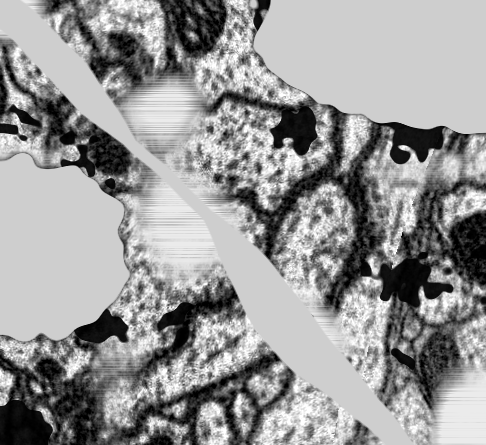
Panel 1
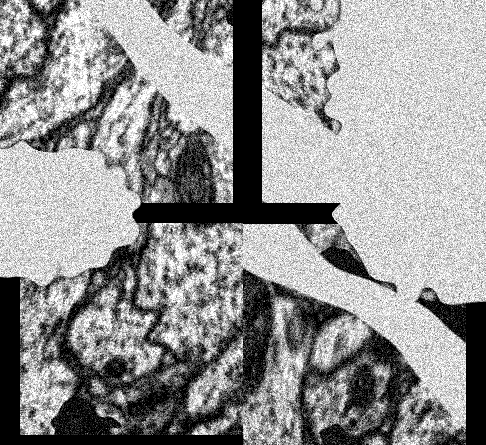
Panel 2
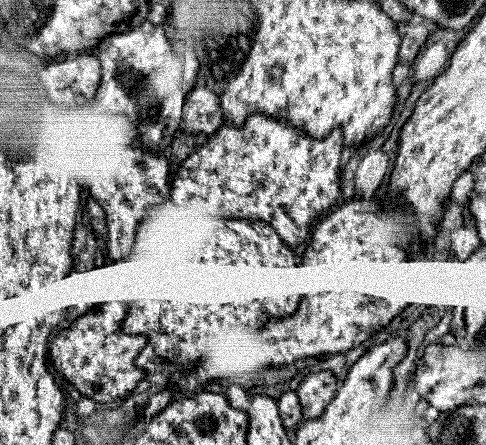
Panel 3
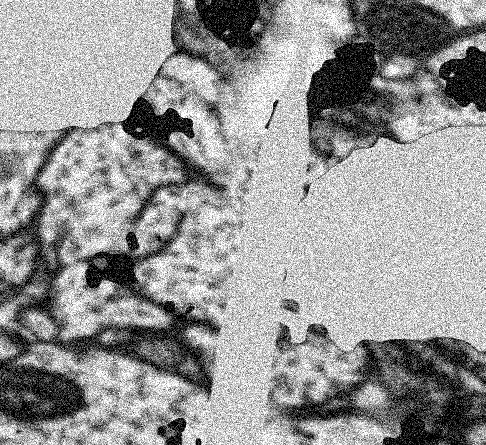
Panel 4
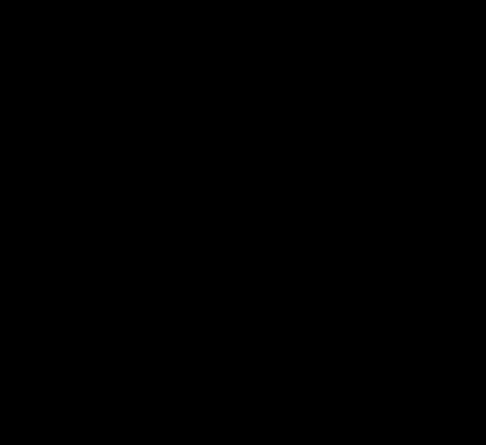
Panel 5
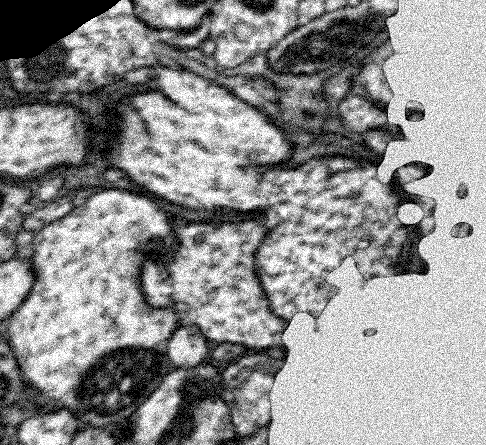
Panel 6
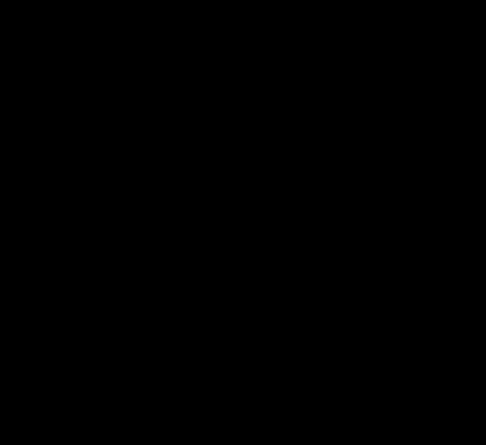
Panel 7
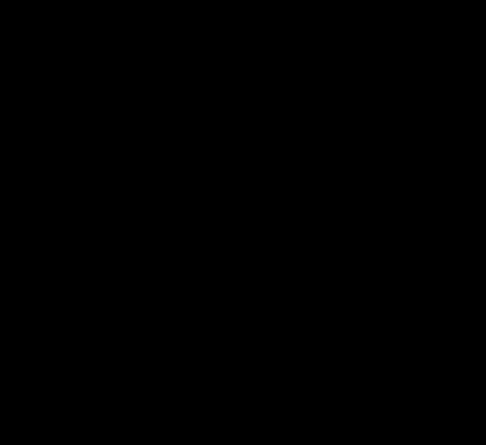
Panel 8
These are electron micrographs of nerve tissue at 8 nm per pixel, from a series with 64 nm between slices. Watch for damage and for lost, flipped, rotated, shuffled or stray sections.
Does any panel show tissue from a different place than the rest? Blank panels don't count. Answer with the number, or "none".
none

